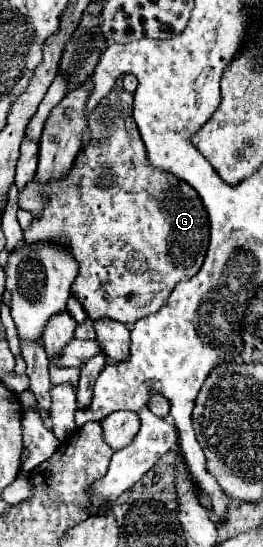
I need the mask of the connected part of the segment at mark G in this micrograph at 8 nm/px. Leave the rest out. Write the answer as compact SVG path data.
M111 90L91 112L89 128L91 144L79 152L75 168L71 168L71 176L65 176L59 184L51 184L51 188L47 188L49 202L45 204L43 194L35 188L35 180L31 180L31 184L19 192L19 206L37 216L35 224L25 232L27 244L57 244L73 254L79 264L79 274L71 286L71 294L81 302L87 316L95 320L95 332L97 340L103 344L103 352L109 358L123 362L129 358L127 326L147 314L159 312L159 308L167 304L173 288L199 272L209 244L209 224L197 192L183 184L183 180L179 182L175 176L167 176L165 172L151 168L143 158L143 140L133 120L131 92Z

